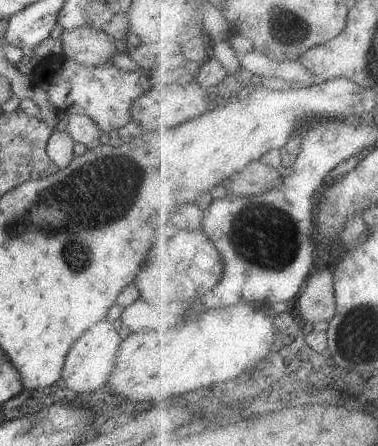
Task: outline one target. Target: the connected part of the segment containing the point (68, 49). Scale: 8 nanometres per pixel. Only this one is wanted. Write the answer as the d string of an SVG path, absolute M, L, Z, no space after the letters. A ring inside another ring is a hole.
M93 27L63 29L60 40L61 54L85 66L105 64L119 52L118 46L107 33Z

